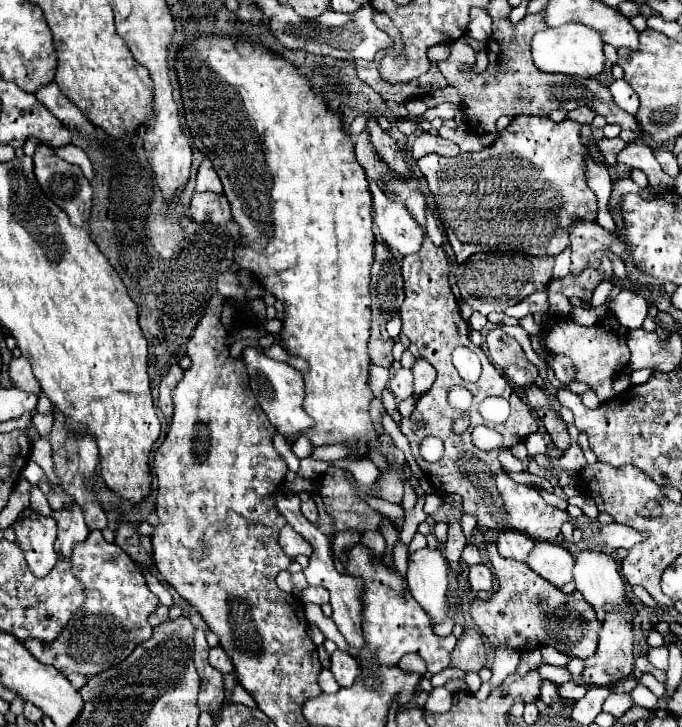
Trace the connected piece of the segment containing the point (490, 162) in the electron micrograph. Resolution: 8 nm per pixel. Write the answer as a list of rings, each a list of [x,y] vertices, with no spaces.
[[[525,115],[515,117],[501,137],[479,153],[461,153],[457,157],[431,153],[417,159],[417,167],[427,179],[435,201],[435,213],[445,227],[457,263],[463,263],[479,251],[519,251],[535,257],[555,257],[569,247],[567,223],[571,215],[583,215],[583,219],[597,217],[597,197],[583,179],[583,157],[585,147],[581,143],[581,125],[577,121],[565,119],[553,123],[549,117]]]

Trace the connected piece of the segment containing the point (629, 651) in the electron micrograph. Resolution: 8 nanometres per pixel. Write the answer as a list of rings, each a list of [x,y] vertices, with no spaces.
[[[605,615],[597,651],[585,661],[585,669],[577,681],[581,685],[597,687],[615,685],[633,673],[633,663],[633,635],[631,627],[627,627],[627,619]]]

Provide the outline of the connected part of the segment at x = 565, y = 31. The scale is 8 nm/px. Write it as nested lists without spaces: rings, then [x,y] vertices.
[[[565,23],[555,29],[543,29],[533,35],[531,41],[533,61],[539,71],[545,73],[563,73],[563,75],[579,75],[579,77],[595,77],[603,71],[605,55],[603,55],[603,39],[597,31],[583,27],[581,23]]]

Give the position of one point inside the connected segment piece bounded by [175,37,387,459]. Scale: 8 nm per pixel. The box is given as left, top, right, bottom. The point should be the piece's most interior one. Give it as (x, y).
(288, 168)

